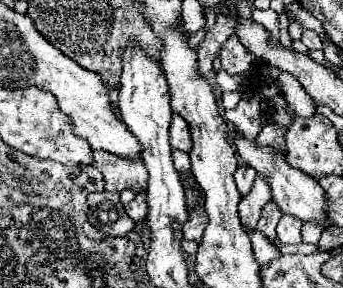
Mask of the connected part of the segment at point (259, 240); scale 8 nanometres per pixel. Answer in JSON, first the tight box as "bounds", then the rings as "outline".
{"bounds":[245,227,281,269],"outline":[[[245,227],[245,231],[247,231],[247,235],[251,237],[253,253],[255,253],[255,259],[257,259],[257,263],[259,263],[261,269],[265,269],[273,259],[281,257],[279,247],[277,247],[269,237],[265,237],[261,231],[257,231],[257,229],[247,229],[247,227]]]}

